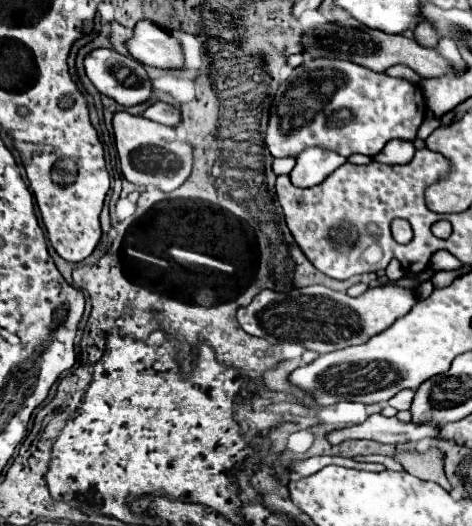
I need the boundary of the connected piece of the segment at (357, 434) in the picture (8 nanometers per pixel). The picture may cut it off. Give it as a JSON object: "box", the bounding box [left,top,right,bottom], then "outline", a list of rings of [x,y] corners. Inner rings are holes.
{"box":[329,415,439,445],"outline":[[[371,415],[365,423],[349,427],[349,429],[339,429],[329,435],[329,443],[337,445],[345,439],[373,439],[377,443],[409,443],[409,441],[419,441],[425,437],[439,437],[437,425],[413,425],[413,421],[403,423],[397,417],[385,417],[385,415]]]}

